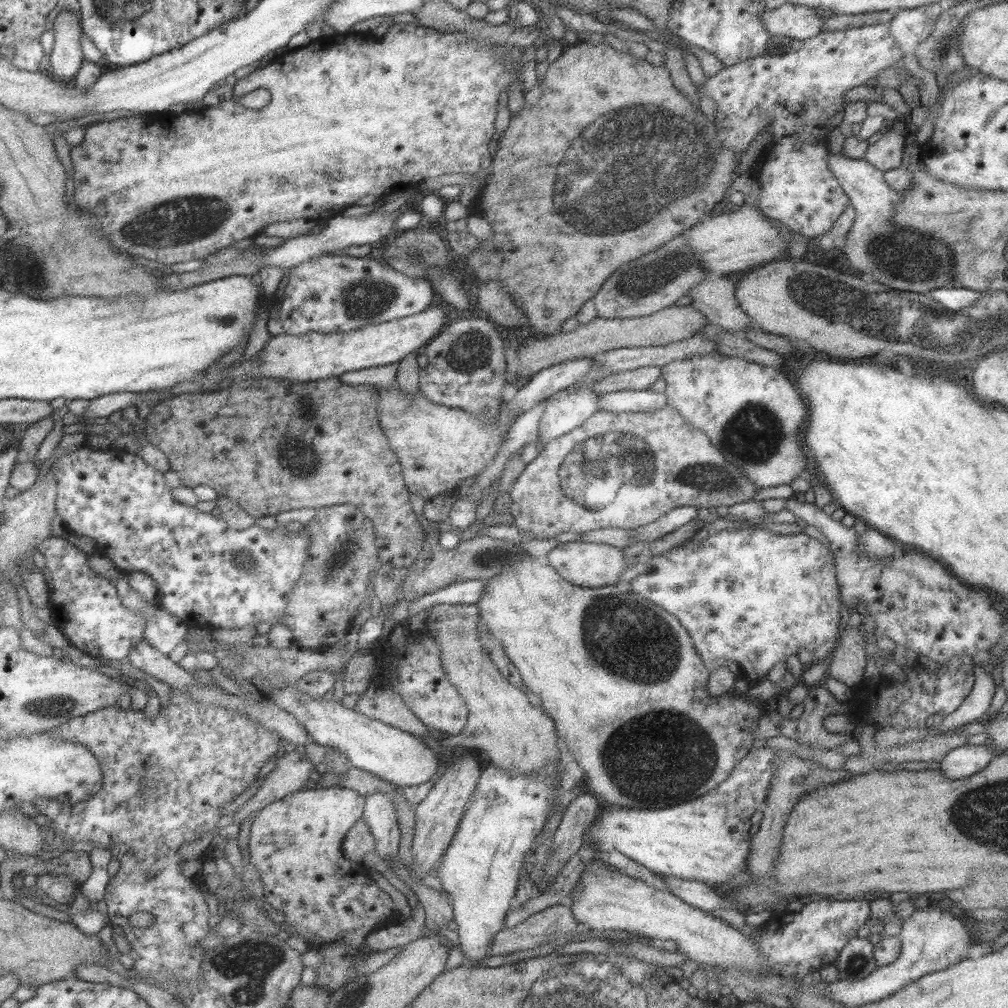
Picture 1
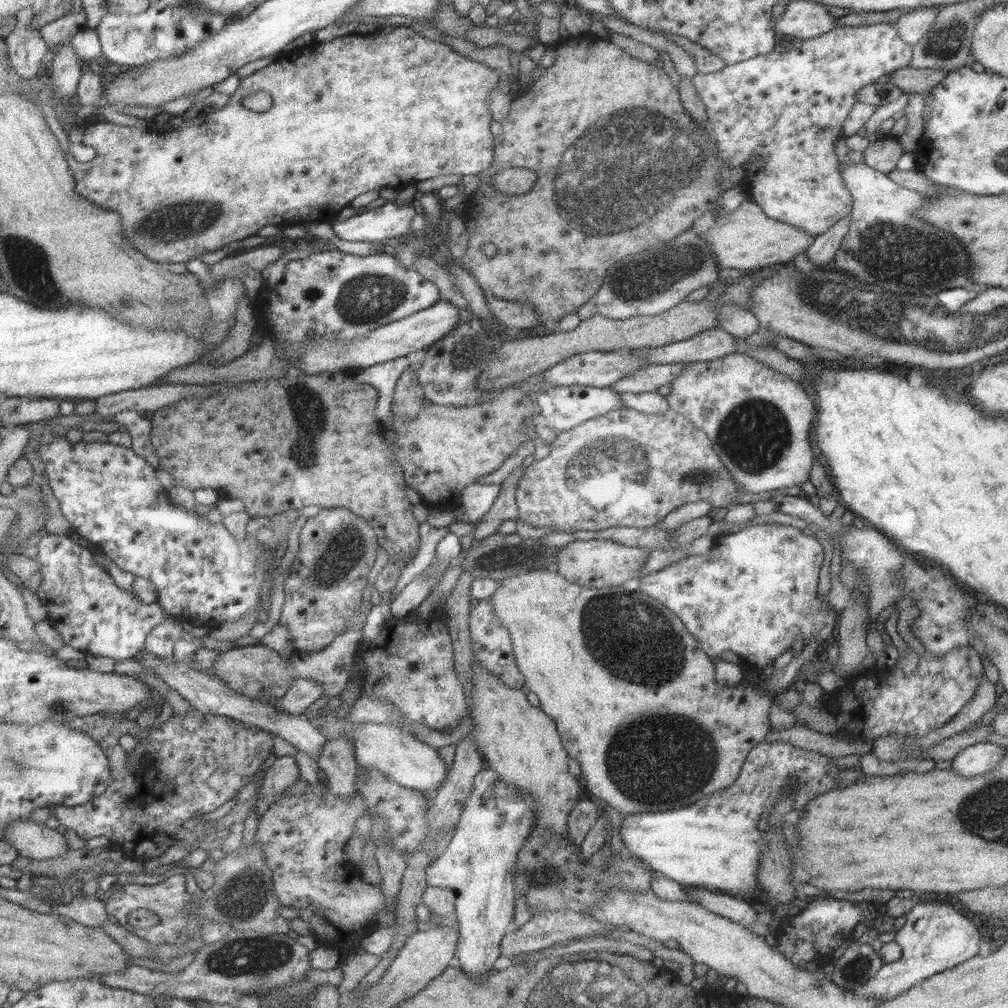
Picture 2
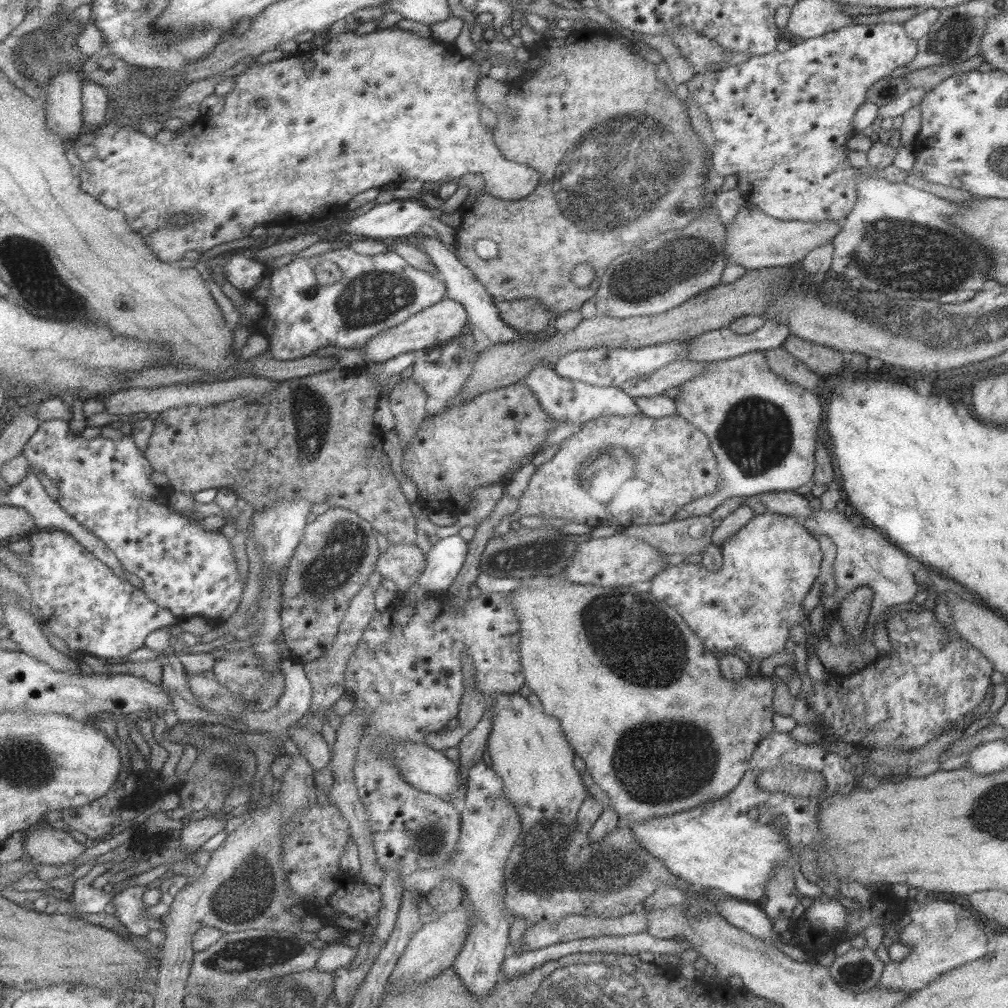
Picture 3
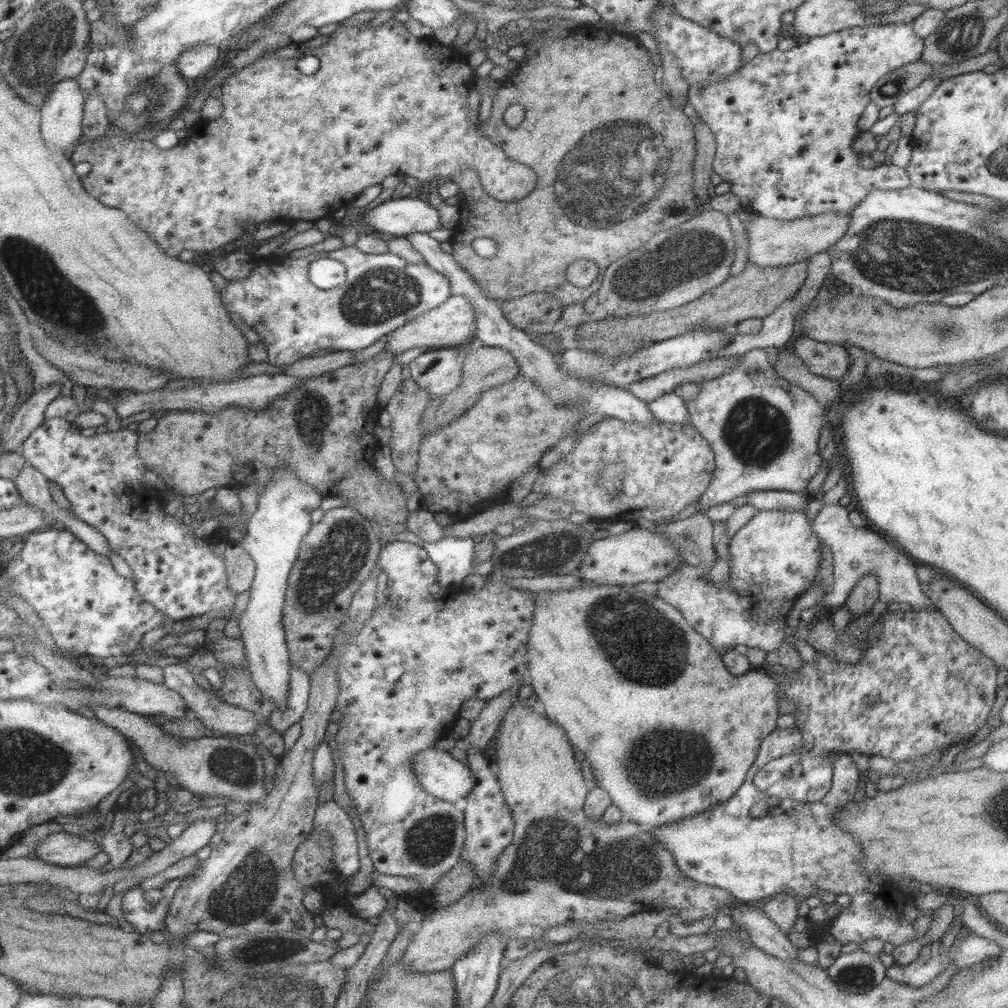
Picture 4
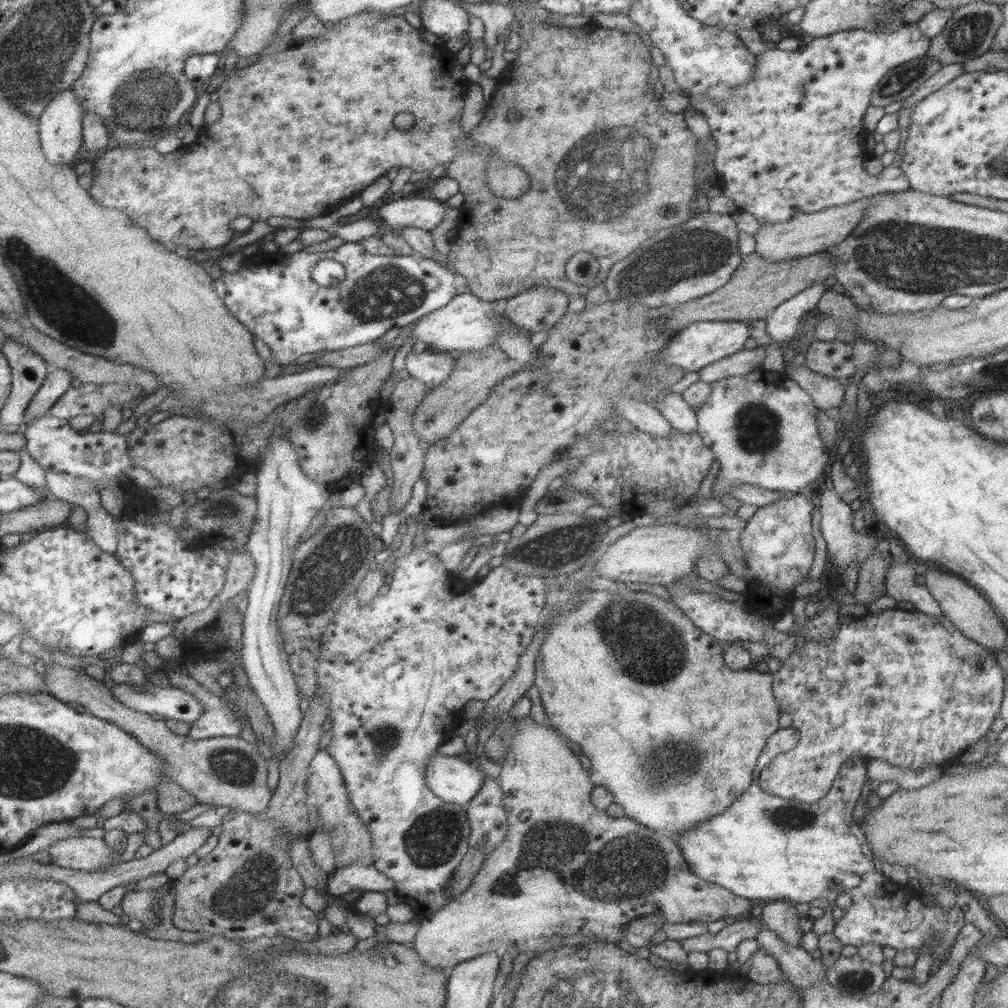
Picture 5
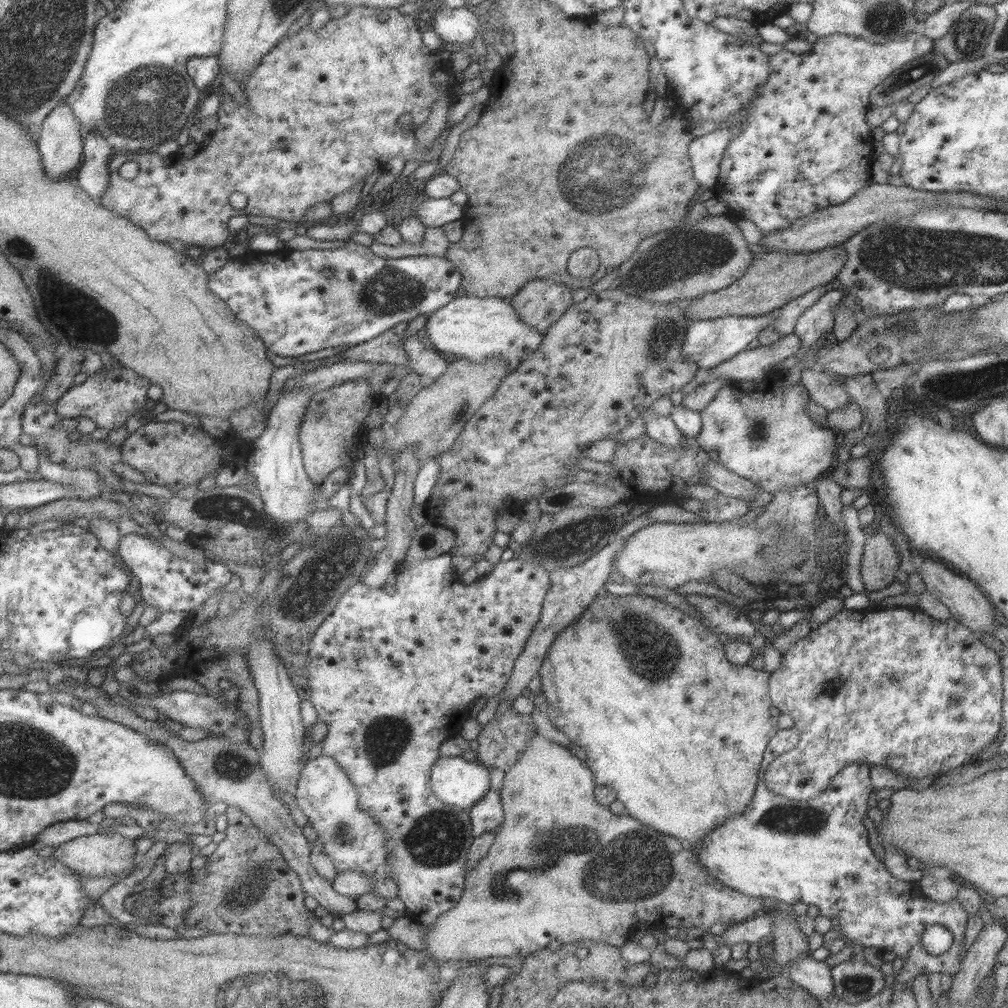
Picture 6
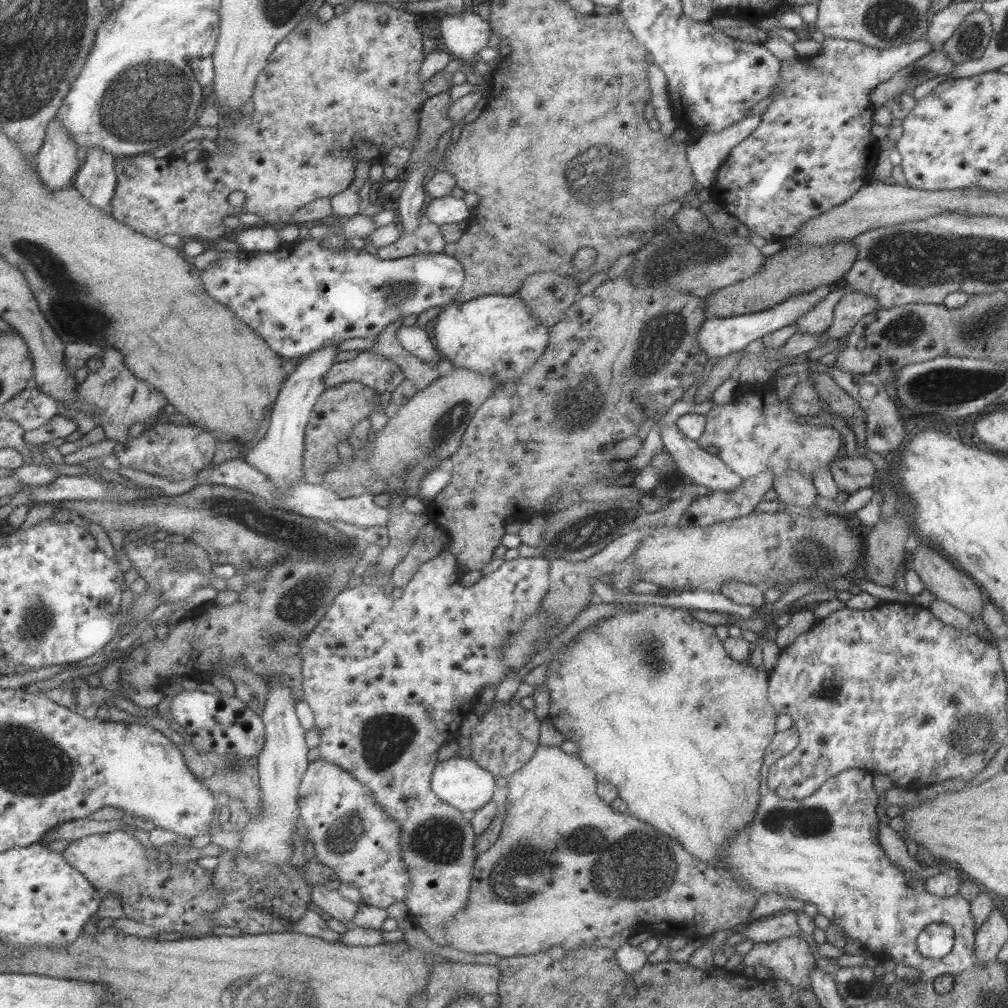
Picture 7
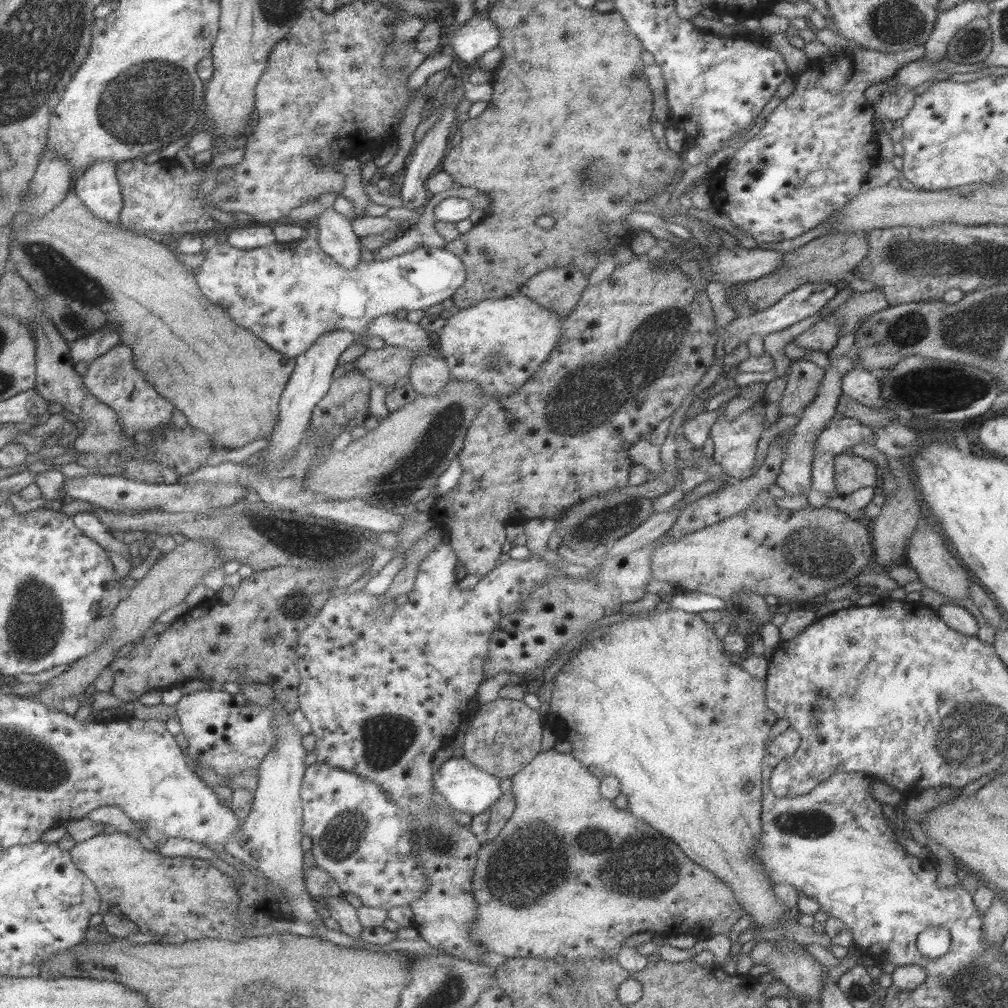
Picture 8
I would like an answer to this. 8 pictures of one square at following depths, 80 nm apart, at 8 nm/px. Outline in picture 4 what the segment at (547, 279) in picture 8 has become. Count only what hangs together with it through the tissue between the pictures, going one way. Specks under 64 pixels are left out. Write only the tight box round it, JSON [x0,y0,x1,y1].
[499,292,563,337]

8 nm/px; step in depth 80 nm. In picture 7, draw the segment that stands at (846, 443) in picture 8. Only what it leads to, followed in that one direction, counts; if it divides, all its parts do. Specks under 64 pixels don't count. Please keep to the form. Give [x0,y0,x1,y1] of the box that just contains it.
[696,382,843,479]

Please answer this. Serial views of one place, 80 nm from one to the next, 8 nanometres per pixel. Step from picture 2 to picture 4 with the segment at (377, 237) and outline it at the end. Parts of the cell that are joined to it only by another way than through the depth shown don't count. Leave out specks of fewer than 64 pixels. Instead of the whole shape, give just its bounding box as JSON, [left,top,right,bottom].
[361,195,442,237]

